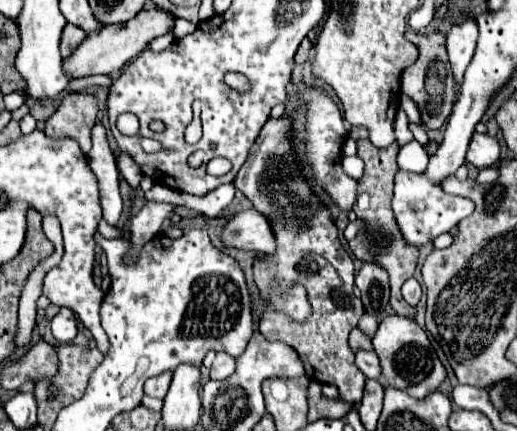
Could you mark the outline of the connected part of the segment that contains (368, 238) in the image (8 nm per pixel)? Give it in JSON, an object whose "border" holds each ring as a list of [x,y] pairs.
{"border":[[[357,139],[357,155],[365,161],[365,175],[359,181],[359,189],[357,189],[357,201],[353,205],[355,215],[365,223],[365,227],[351,239],[349,249],[351,253],[367,263],[373,261],[375,265],[383,267],[389,273],[389,285],[391,285],[391,299],[389,305],[393,307],[393,311],[397,315],[405,315],[405,317],[415,317],[415,307],[409,307],[403,301],[401,295],[401,285],[413,275],[415,265],[417,265],[417,257],[419,257],[419,249],[413,245],[409,245],[403,235],[401,229],[393,217],[393,209],[391,209],[391,197],[393,197],[393,177],[399,171],[397,169],[397,151],[399,145],[397,141],[393,141],[389,147],[385,149],[377,149],[375,145],[371,145],[369,139]]]}

